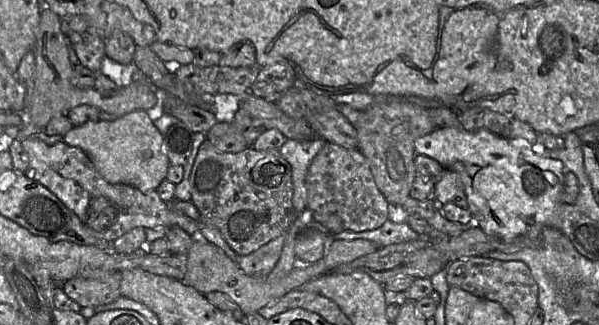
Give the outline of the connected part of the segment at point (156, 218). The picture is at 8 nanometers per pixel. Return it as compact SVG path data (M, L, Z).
M20 138L20 141L21 141L21 145L23 149L26 151L29 157L29 166L28 166L28 169L24 173L29 178L39 182L40 184L45 186L47 189L49 189L69 210L71 210L73 213L77 215L77 217L80 219L84 228L96 238L106 240L106 241L113 241L121 237L123 234L127 233L128 231L132 230L133 228L137 228L137 227L143 227L143 228L154 228L157 226L162 226L162 227L167 227L167 228L170 227L169 206L166 202L161 200L161 198L157 194L157 191L153 190L153 191L148 191L148 192L142 192L136 187L133 187L130 185L111 184L107 182L96 171L90 157L79 147L73 147L64 142L58 142L53 145L48 145L37 138Z

